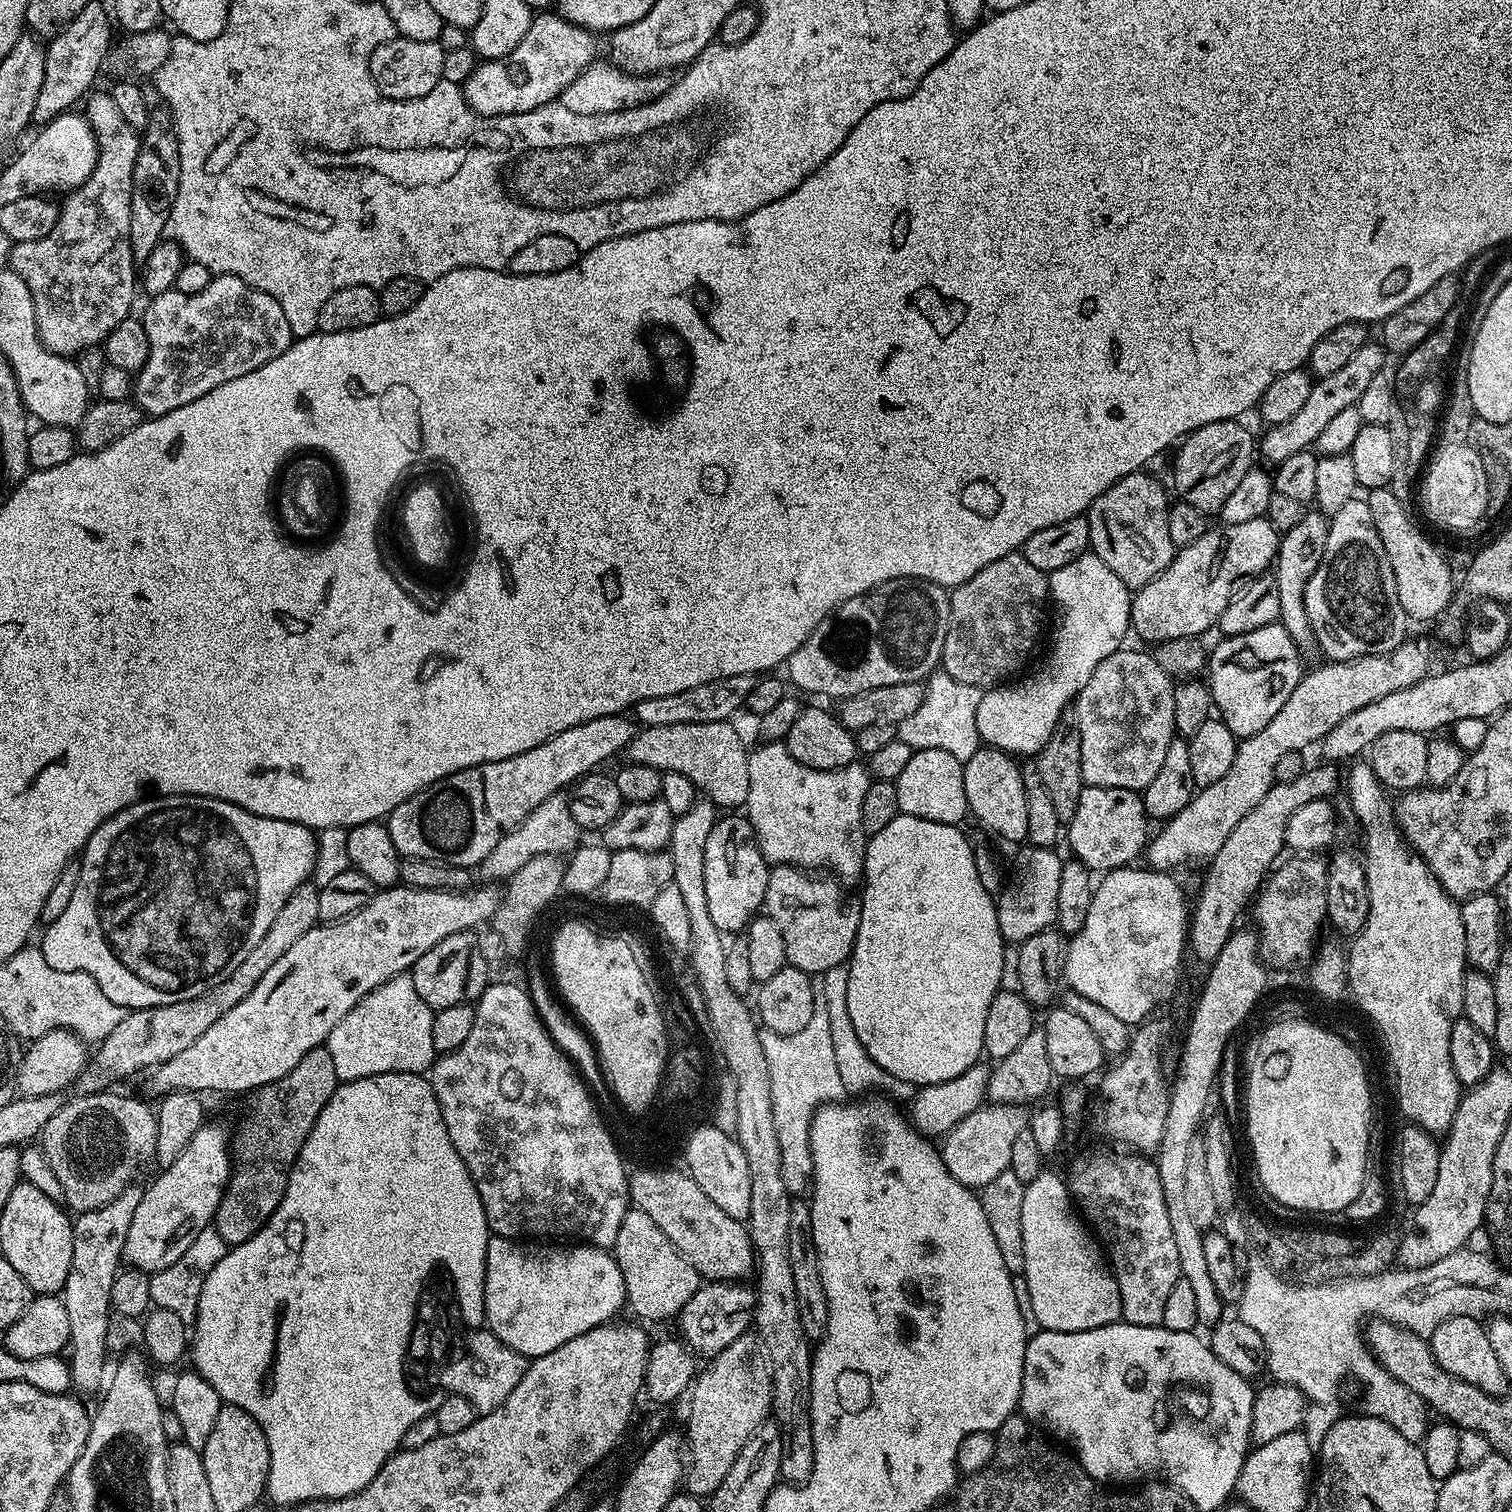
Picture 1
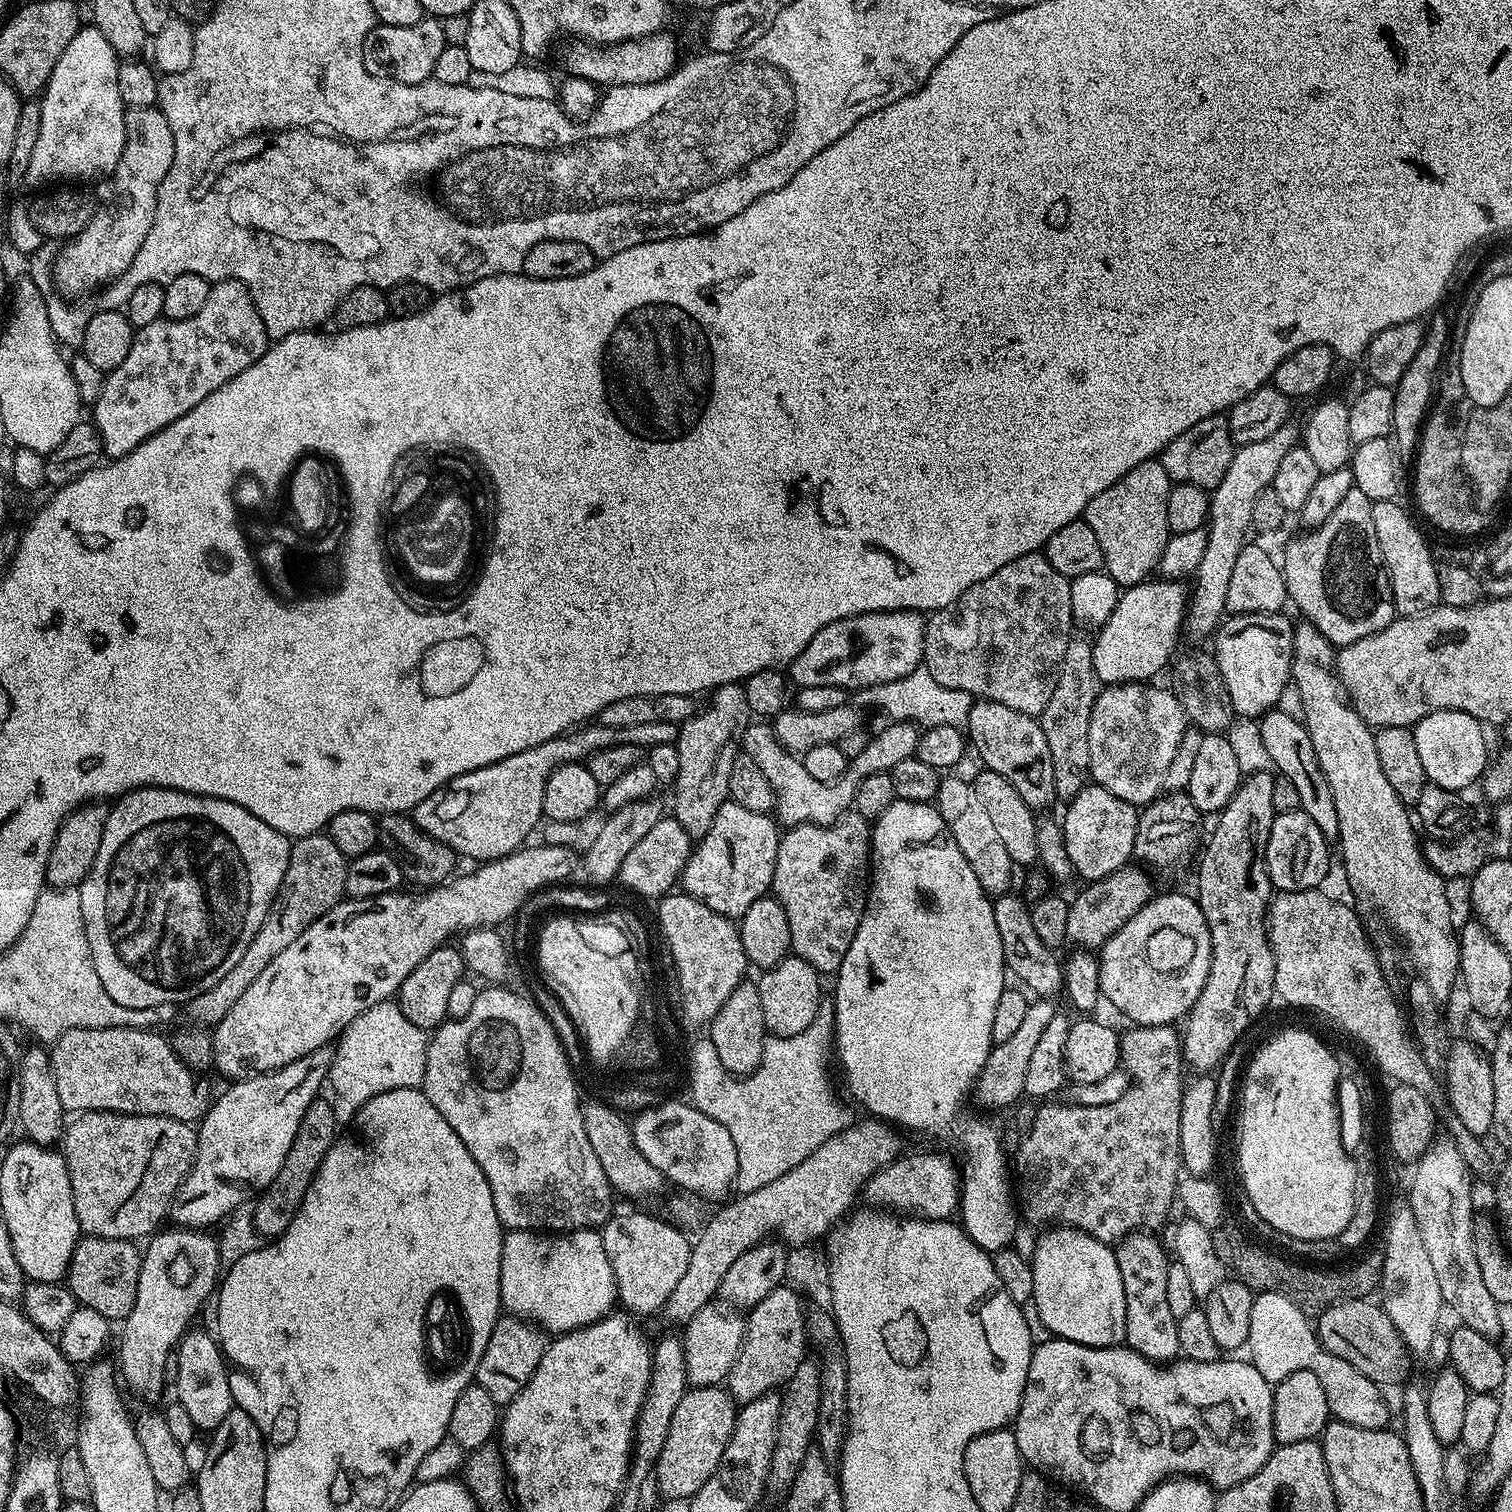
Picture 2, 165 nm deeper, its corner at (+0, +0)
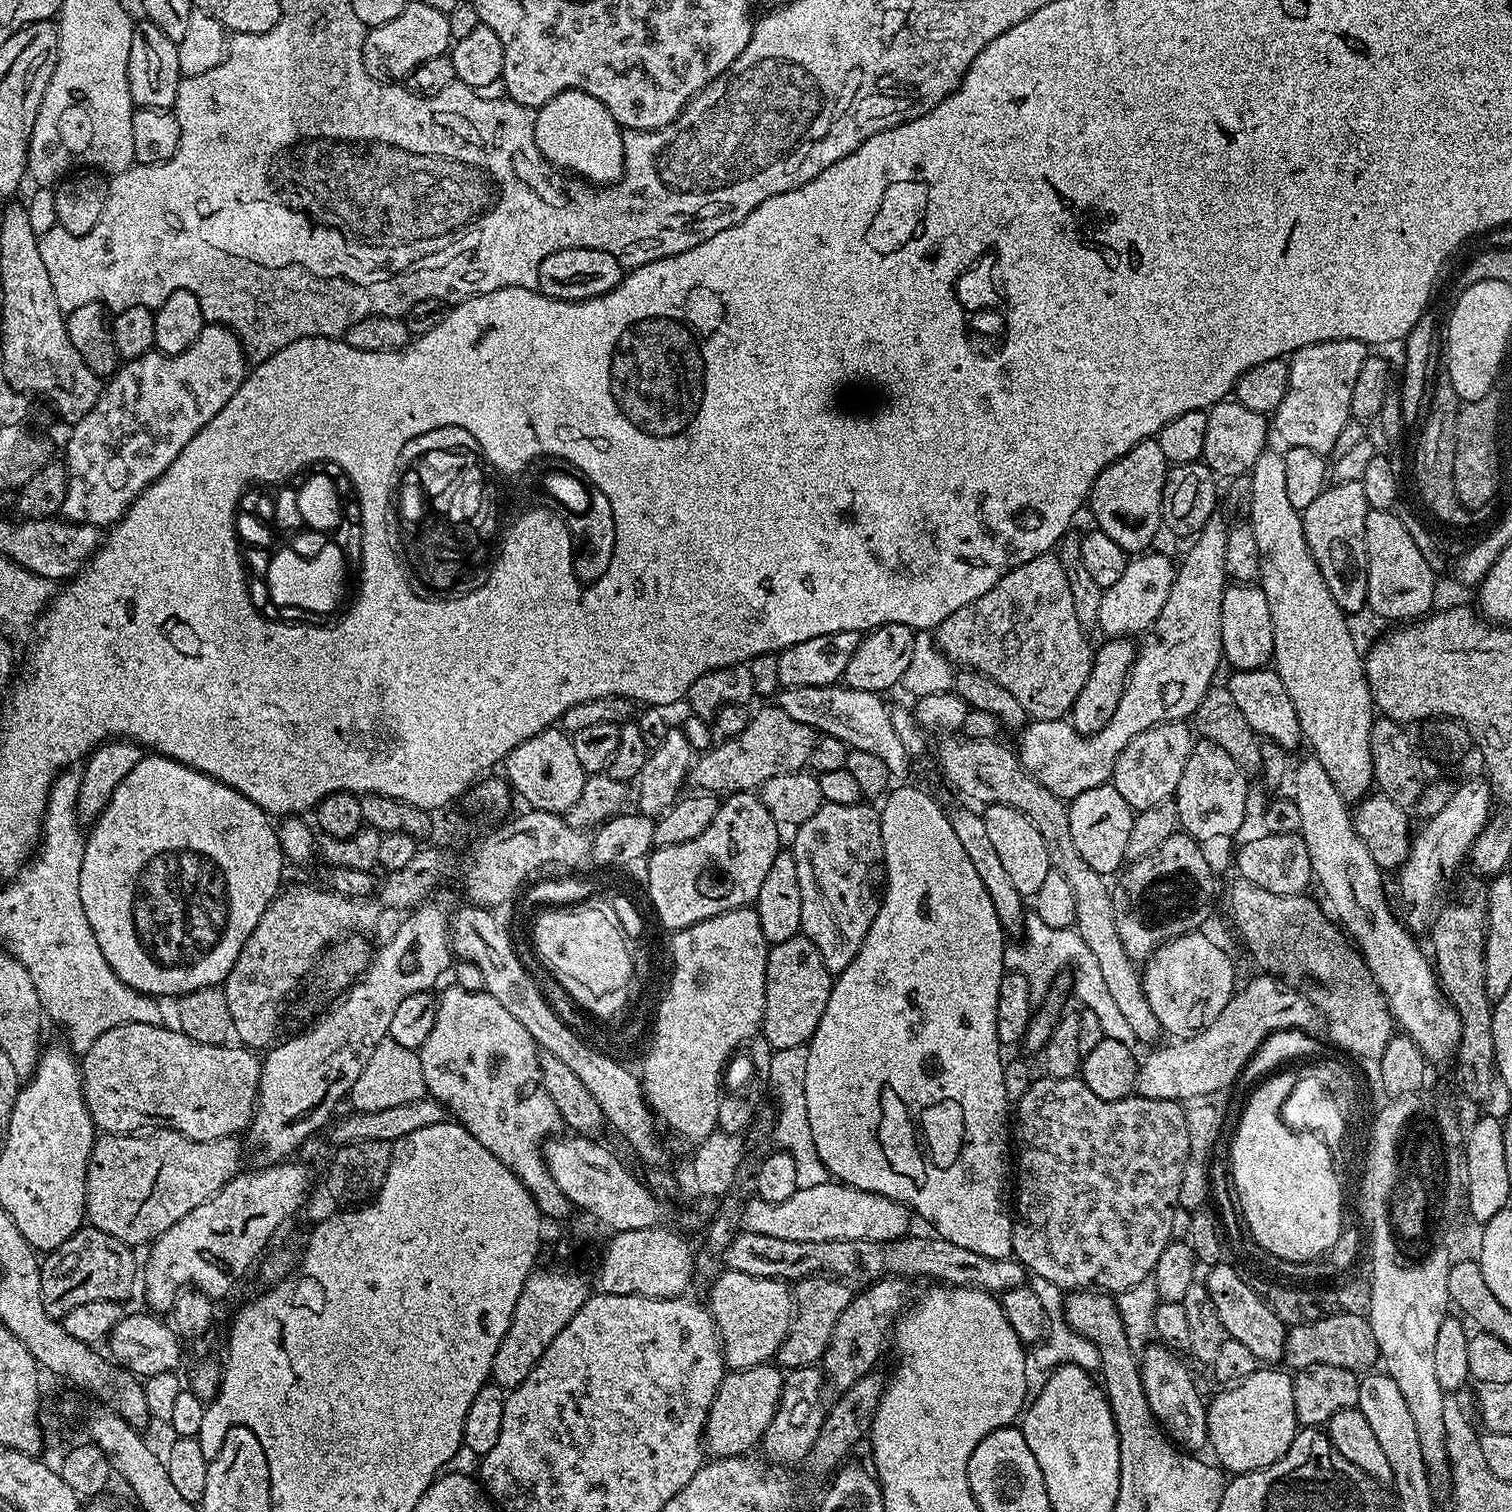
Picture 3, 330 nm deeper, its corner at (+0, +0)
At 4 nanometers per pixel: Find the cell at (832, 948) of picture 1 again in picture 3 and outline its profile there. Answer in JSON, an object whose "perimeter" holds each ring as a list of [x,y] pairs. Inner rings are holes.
{"perimeter":[[[827,802],[821,804],[818,814],[814,814],[814,818],[806,818],[806,822],[798,825],[795,829],[796,837],[793,838],[792,845],[790,845],[790,851],[798,870],[798,890],[802,894],[800,932],[807,936],[810,942],[814,942],[818,954],[822,954],[822,962],[826,966],[826,970],[833,974],[839,974],[842,970],[846,970],[846,966],[850,966],[850,962],[854,962],[854,954],[858,954],[858,950],[866,938],[866,930],[870,930],[870,922],[874,922],[874,918],[880,909],[882,881],[885,879],[884,843],[882,842],[879,811],[875,807],[872,809],[868,804],[871,803],[861,802],[859,804],[851,804],[850,806],[838,806],[837,804],[829,804]]]}

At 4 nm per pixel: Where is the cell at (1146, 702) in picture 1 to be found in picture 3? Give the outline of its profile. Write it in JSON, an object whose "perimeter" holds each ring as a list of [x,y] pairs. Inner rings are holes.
{"perimeter":[[[1184,722],[1155,724],[1150,730],[1142,730],[1142,734],[1130,741],[1122,754],[1118,754],[1110,781],[1112,787],[1126,798],[1133,810],[1158,806],[1158,802],[1173,799],[1193,743],[1193,729]]]}

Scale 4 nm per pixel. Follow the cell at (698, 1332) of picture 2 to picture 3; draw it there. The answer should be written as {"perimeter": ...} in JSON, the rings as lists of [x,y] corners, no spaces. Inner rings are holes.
{"perimeter":[[[724,1270],[711,1282],[710,1289],[712,1297],[706,1304],[718,1329],[725,1365],[735,1370],[769,1363],[792,1330],[794,1296],[789,1285],[783,1280]]]}

